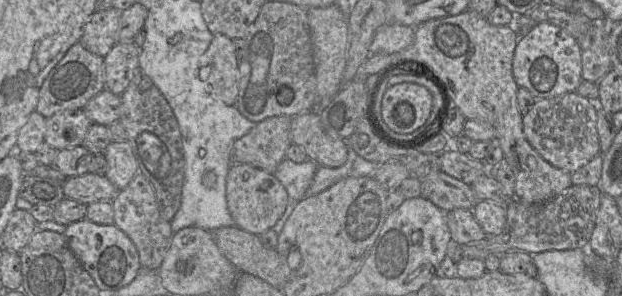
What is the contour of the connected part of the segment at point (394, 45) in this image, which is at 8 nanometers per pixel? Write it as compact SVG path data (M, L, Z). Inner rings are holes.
M395 22L382 25L373 35L371 54L390 54L409 47L415 39L415 28Z

